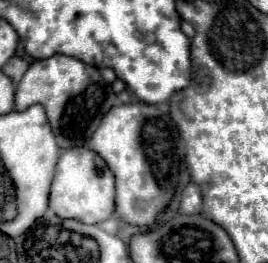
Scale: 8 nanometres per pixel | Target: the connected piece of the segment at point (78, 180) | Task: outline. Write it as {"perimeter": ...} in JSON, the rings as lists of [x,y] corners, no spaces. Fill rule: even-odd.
{"perimeter":[[[72,147],[60,155],[50,191],[50,209],[62,219],[76,219],[86,225],[96,225],[112,217],[114,175],[98,153],[86,147]]]}

